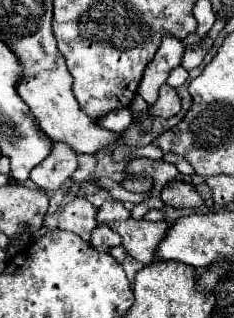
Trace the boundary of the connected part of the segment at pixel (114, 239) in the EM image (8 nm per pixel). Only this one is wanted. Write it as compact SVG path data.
M97 224L97 228L91 232L91 246L95 248L111 248L111 246L119 246L121 244L121 236L117 232L113 232L107 224Z

